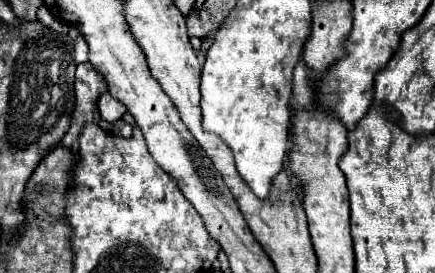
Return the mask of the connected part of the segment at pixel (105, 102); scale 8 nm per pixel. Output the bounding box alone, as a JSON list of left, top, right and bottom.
[97,92,127,122]

